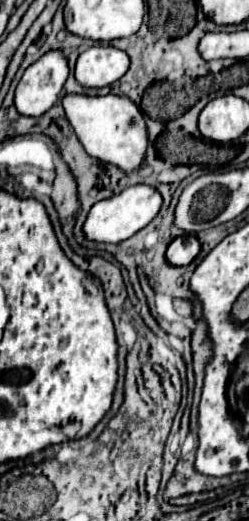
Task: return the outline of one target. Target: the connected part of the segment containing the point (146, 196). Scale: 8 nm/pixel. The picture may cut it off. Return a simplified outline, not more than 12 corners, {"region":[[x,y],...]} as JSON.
{"region":[[129,186],[91,208],[95,242],[119,244],[159,214],[153,186]]}

